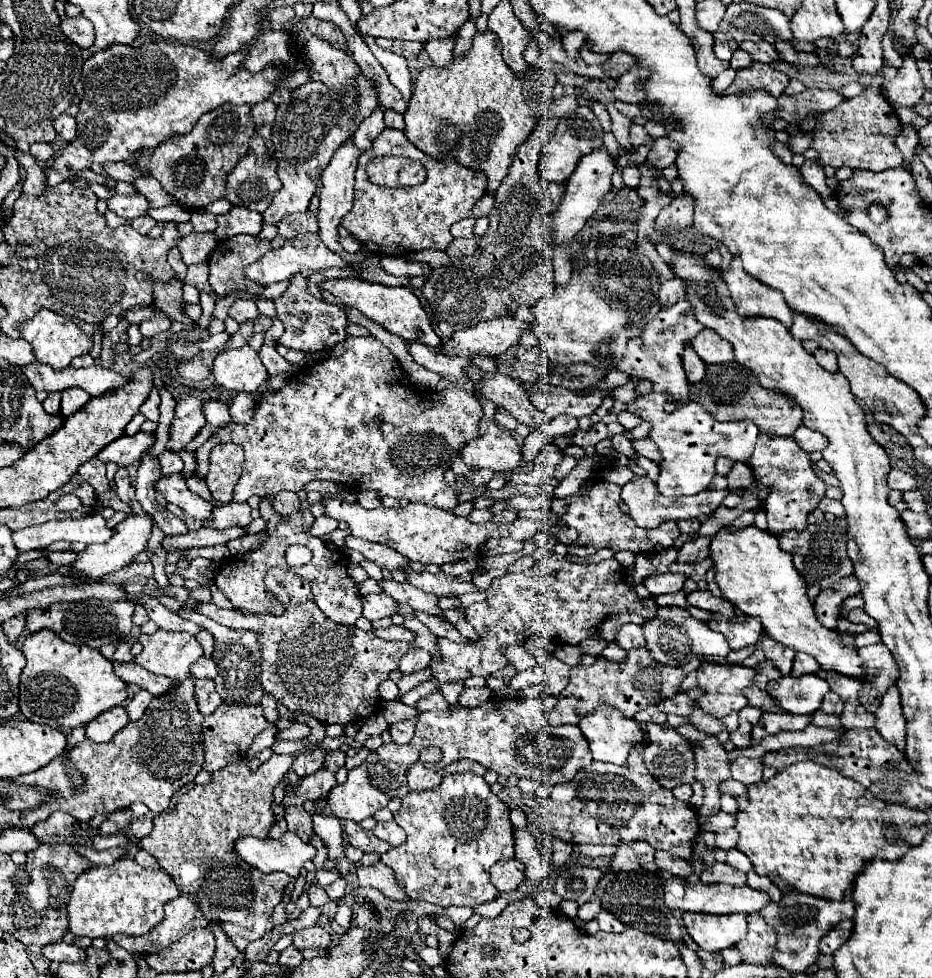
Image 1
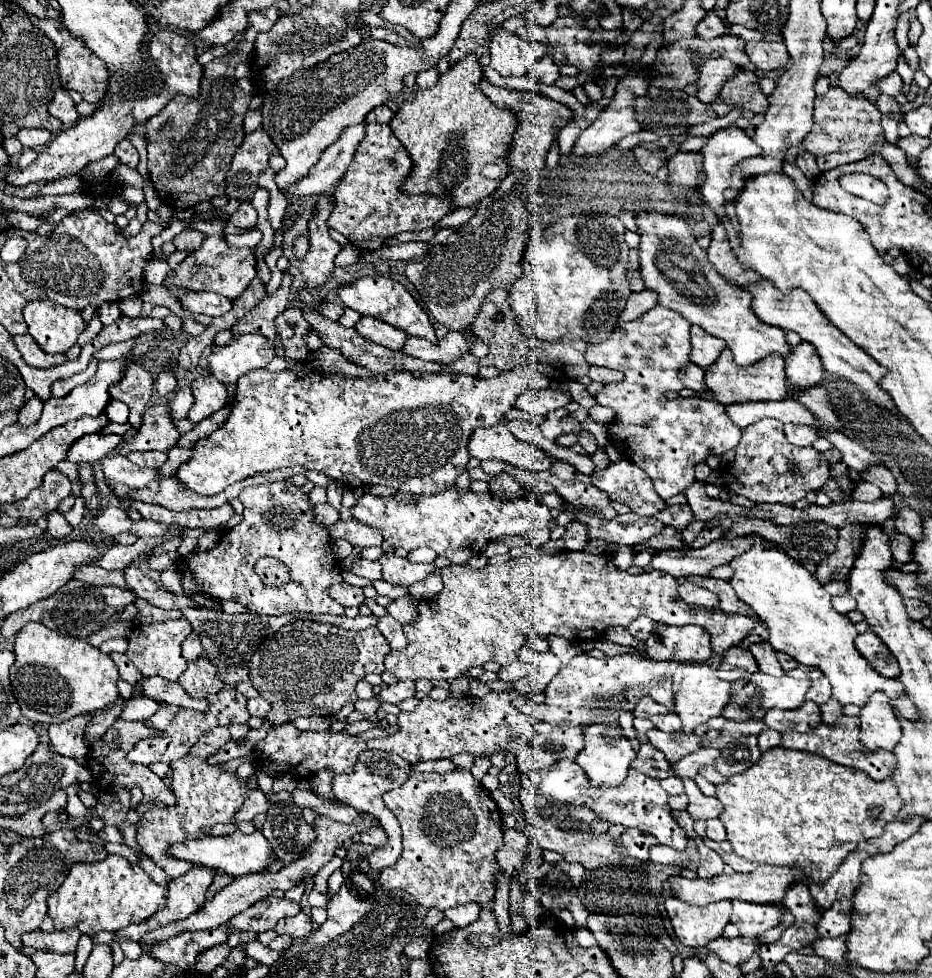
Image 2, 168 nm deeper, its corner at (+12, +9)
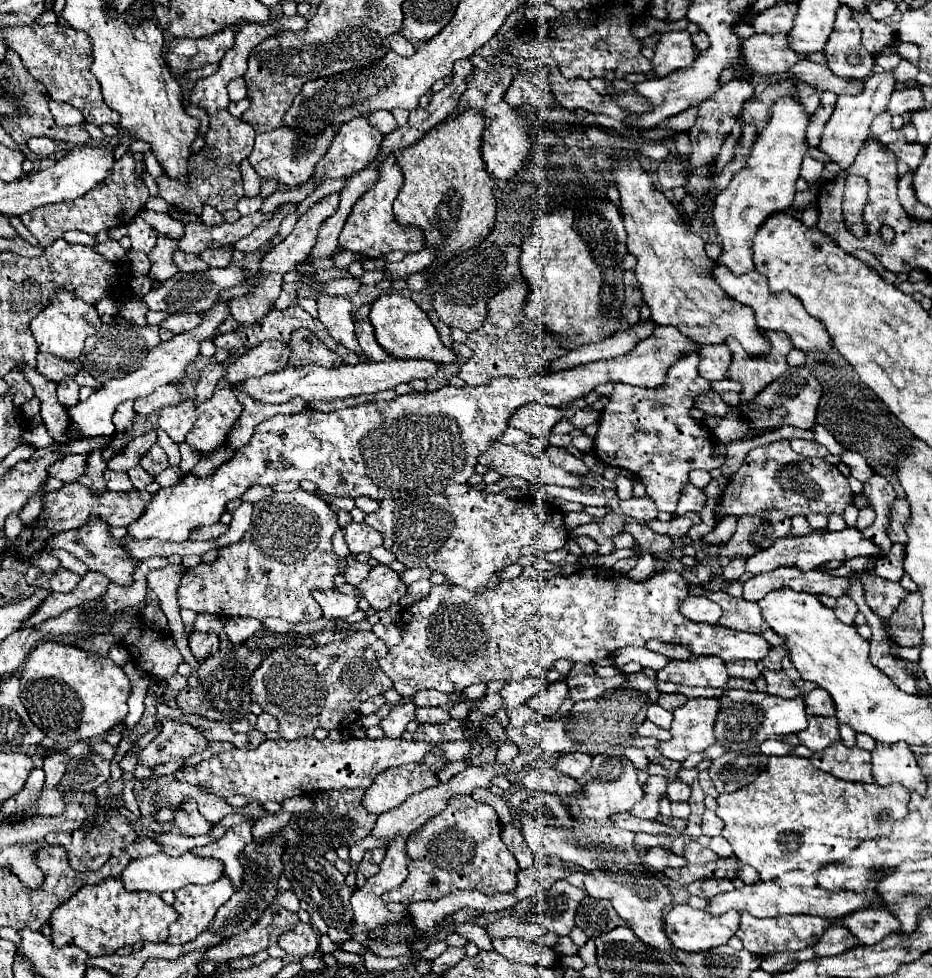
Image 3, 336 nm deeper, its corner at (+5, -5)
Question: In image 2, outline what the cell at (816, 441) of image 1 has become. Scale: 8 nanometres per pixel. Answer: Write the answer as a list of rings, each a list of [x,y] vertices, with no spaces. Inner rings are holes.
[[[789,423],[789,425],[785,425],[785,435],[793,445],[799,445],[799,447],[807,447],[817,439],[817,431],[813,427],[809,427],[809,425],[793,425],[793,423]]]

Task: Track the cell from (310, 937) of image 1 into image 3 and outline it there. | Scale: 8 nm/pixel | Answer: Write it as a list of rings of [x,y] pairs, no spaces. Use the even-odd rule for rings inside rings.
[[[298,923],[290,933],[280,935],[278,947],[284,949],[292,957],[306,957],[306,955],[320,955],[318,951],[318,935],[308,923]]]

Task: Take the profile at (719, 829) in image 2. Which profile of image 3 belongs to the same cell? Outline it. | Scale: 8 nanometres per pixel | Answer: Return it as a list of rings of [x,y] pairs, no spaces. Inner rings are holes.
[[[712,837],[708,849],[714,851],[718,857],[732,857],[732,847],[724,837]]]

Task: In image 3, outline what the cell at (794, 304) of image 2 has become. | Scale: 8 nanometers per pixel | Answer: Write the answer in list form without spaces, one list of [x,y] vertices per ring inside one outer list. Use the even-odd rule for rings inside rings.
[[[714,265],[710,269],[710,275],[716,279],[716,283],[732,297],[738,299],[744,305],[750,305],[754,309],[756,315],[756,325],[760,329],[774,329],[774,331],[784,331],[790,335],[792,343],[796,349],[800,351],[814,351],[814,353],[828,353],[832,347],[832,339],[828,335],[828,331],[824,329],[824,325],[820,325],[818,319],[810,317],[808,311],[804,309],[804,305],[788,291],[770,291],[768,281],[764,279],[764,275],[760,275],[758,271],[750,271],[748,275],[732,275],[724,265]]]

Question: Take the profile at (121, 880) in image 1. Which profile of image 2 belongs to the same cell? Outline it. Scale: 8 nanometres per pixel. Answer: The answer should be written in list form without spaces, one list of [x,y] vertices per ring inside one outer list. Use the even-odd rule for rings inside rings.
[[[109,855],[97,863],[73,865],[63,885],[47,899],[47,907],[57,931],[75,927],[93,937],[99,931],[117,931],[149,919],[165,905],[165,891],[167,887],[155,883],[141,867],[133,869],[123,857]]]

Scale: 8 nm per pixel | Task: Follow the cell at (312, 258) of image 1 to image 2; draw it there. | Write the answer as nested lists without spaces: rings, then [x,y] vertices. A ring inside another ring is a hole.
[[[205,237],[201,247],[193,251],[177,269],[169,273],[165,285],[179,285],[193,291],[215,291],[229,299],[237,299],[247,287],[249,281],[255,279],[255,265],[253,265],[253,249],[233,249],[219,237]]]

